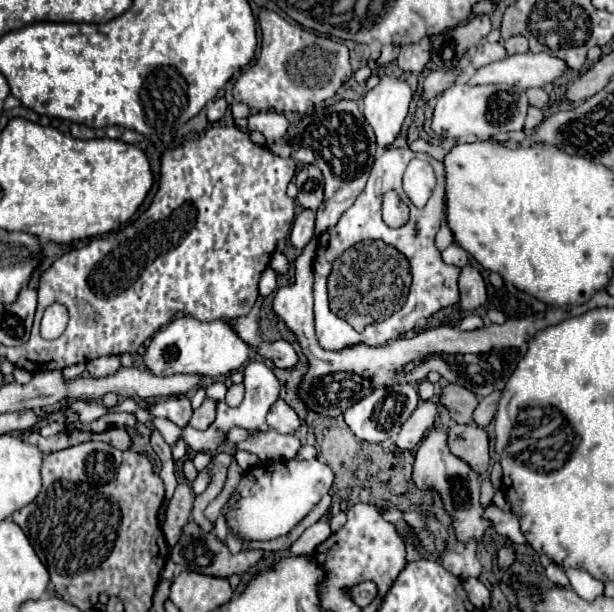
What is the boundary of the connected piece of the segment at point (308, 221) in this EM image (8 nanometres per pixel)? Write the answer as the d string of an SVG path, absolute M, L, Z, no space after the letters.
M303 210L295 222L293 222L293 230L291 230L291 244L295 248L305 248L309 244L309 240L313 238L313 224L315 224L315 212L313 210Z

